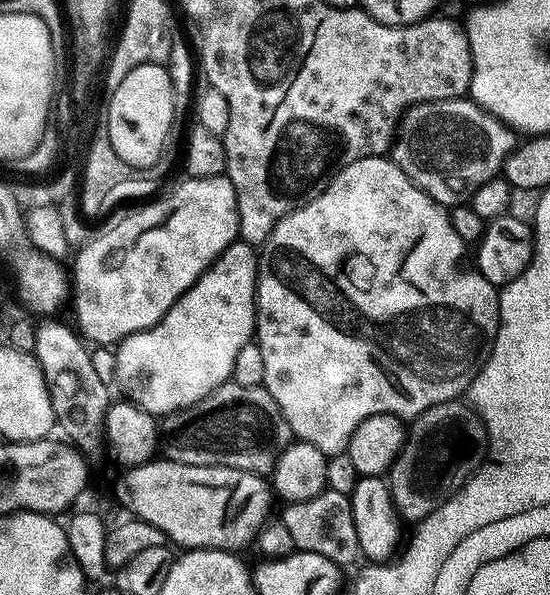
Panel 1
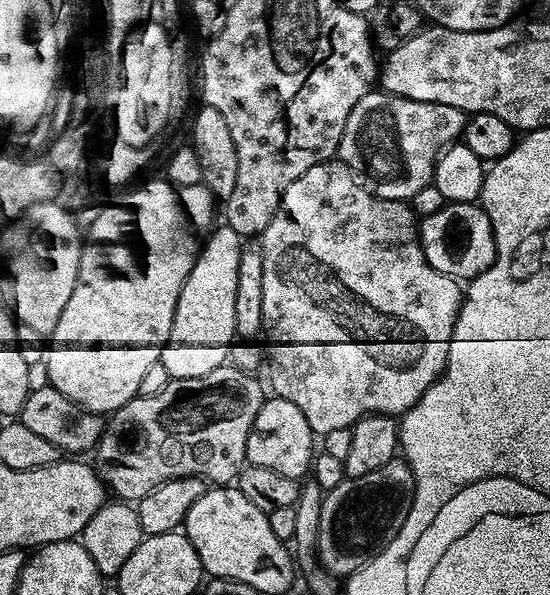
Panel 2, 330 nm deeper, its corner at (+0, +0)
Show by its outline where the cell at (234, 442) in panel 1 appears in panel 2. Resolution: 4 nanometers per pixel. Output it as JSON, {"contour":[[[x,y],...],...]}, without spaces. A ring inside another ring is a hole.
{"contour":[[[221,366],[198,378],[169,379],[158,394],[138,395],[126,402],[126,406],[107,417],[104,432],[94,449],[94,467],[105,489],[111,495],[113,492],[117,501],[135,502],[162,482],[179,476],[202,476],[216,486],[235,481],[248,459],[246,438],[250,426],[254,426],[254,418],[258,418],[258,410],[266,399],[256,379],[253,373],[243,372],[238,367]]]}

